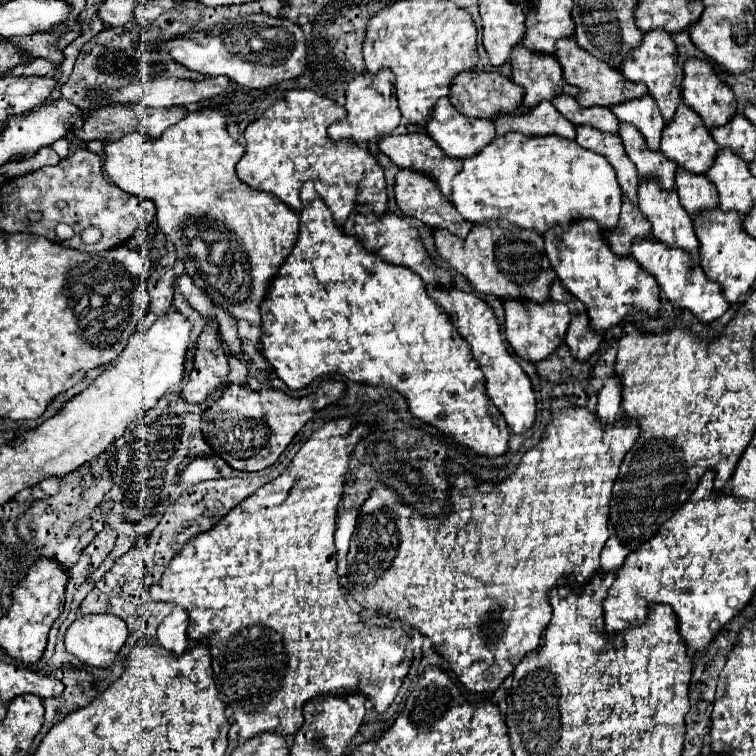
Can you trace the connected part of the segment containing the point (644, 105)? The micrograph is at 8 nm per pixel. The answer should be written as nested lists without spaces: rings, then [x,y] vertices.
[[[647,94],[643,100],[629,100],[627,104],[619,104],[619,108],[611,108],[619,120],[633,124],[643,136],[649,150],[659,150],[661,134],[665,130],[665,122],[655,100]]]

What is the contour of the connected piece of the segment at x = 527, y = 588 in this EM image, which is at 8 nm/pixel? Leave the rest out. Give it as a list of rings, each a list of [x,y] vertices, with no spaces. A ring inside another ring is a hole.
[[[565,398],[553,400],[553,412],[555,412],[555,418],[547,424],[541,442],[535,448],[531,448],[529,452],[525,452],[515,474],[511,474],[507,480],[503,480],[491,494],[479,494],[475,490],[477,482],[469,474],[465,474],[461,470],[461,466],[457,466],[453,462],[445,462],[447,472],[449,472],[449,482],[451,482],[451,500],[453,500],[453,514],[447,516],[445,520],[437,520],[437,518],[425,520],[423,514],[413,512],[407,506],[403,506],[399,496],[383,484],[373,488],[371,496],[365,500],[365,504],[361,506],[361,512],[357,516],[351,548],[347,554],[347,566],[349,566],[349,574],[345,578],[347,594],[353,600],[357,600],[361,608],[375,610],[377,614],[395,616],[401,622],[405,622],[407,626],[415,628],[421,636],[427,636],[433,642],[441,660],[449,662],[449,668],[455,672],[459,682],[463,682],[463,686],[469,692],[495,692],[503,684],[503,680],[513,674],[515,666],[523,658],[527,658],[529,652],[533,652],[539,646],[543,628],[549,624],[549,618],[551,618],[549,592],[555,588],[557,580],[561,580],[561,578],[565,578],[573,590],[585,588],[585,582],[589,582],[595,576],[595,572],[599,570],[599,554],[609,538],[607,520],[609,520],[611,488],[619,474],[619,466],[621,466],[625,454],[633,448],[633,444],[639,436],[639,428],[635,428],[635,424],[627,424],[627,420],[621,420],[613,426],[603,426],[603,424],[599,424],[595,414],[571,406]]]

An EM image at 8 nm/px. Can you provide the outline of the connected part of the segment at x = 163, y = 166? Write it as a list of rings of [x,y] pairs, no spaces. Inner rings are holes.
[[[203,110],[187,114],[187,118],[167,128],[159,138],[131,132],[117,142],[105,144],[105,172],[121,190],[155,202],[161,232],[175,244],[177,256],[183,260],[185,270],[191,272],[193,282],[203,288],[217,306],[239,320],[261,326],[261,302],[267,298],[275,274],[297,242],[299,216],[275,196],[247,188],[247,184],[237,178],[235,164],[245,154],[245,148],[233,140],[225,128],[225,118],[219,112]]]

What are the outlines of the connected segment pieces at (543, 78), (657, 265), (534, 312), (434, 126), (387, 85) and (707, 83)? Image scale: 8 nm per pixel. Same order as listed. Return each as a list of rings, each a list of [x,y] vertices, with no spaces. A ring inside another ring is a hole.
[[[521,44],[511,52],[513,82],[525,90],[523,106],[535,108],[541,100],[553,100],[557,94],[577,98],[579,90],[565,84],[561,64],[553,56],[535,56]]]
[[[643,240],[643,244],[635,244],[635,252],[631,254],[637,264],[657,280],[667,300],[677,308],[689,310],[699,322],[711,324],[729,310],[729,304],[723,300],[723,296],[719,296],[719,284],[711,284],[711,280],[703,276],[697,256],[687,256],[685,252],[679,252],[679,248],[663,248],[663,244],[657,240]]]
[[[505,300],[503,308],[505,308],[505,336],[519,358],[537,364],[545,360],[549,354],[553,354],[559,344],[563,344],[571,316],[563,302],[547,300],[547,304],[519,304],[519,300]]]
[[[449,100],[435,104],[435,116],[427,122],[427,134],[453,158],[475,156],[497,136],[493,124],[459,116]]]
[[[383,70],[375,76],[371,76],[371,74],[355,76],[355,80],[351,80],[349,86],[347,86],[345,96],[347,96],[347,102],[345,102],[347,118],[329,128],[329,138],[333,142],[351,140],[355,144],[367,144],[375,138],[389,136],[399,126],[401,114],[399,114],[399,108],[397,108],[395,76],[393,76],[391,70]]]
[[[689,58],[683,78],[683,102],[693,108],[707,130],[725,126],[737,114],[737,100],[731,88],[717,78],[713,66],[705,60]]]

